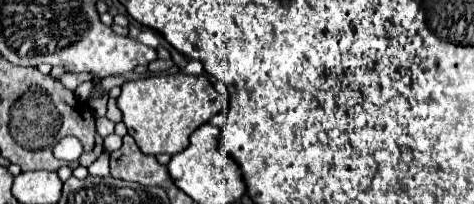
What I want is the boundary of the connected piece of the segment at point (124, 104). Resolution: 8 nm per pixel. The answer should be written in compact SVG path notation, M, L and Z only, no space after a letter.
M153 75L137 81L127 81L121 87L117 107L123 113L123 123L129 135L137 141L139 149L147 155L169 153L175 155L189 145L189 135L205 125L213 115L223 109L225 101L215 85L205 77L193 75Z

